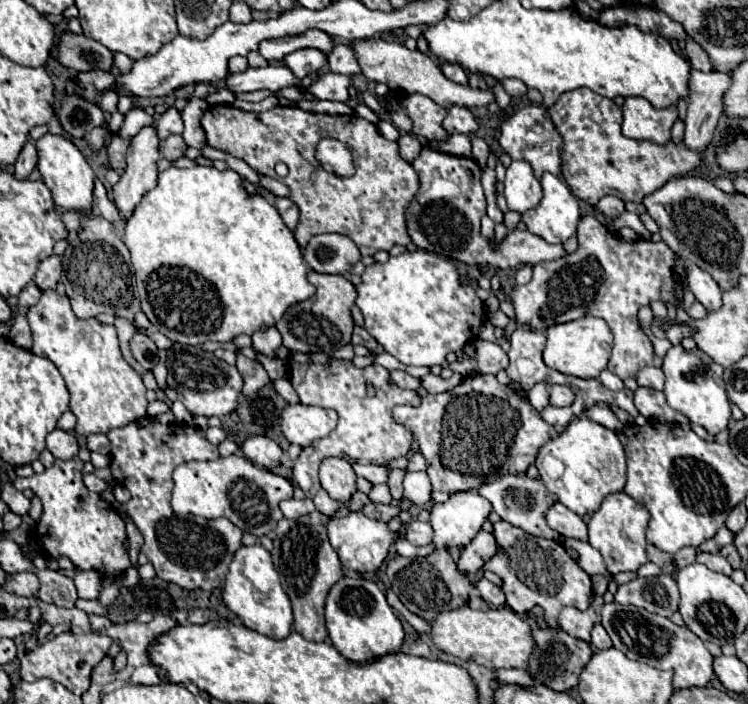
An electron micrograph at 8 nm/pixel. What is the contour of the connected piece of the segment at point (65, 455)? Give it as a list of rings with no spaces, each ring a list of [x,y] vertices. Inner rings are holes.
[[[55,429],[47,435],[47,449],[57,459],[71,459],[79,451],[75,435],[69,433],[69,431],[61,431],[61,429]]]

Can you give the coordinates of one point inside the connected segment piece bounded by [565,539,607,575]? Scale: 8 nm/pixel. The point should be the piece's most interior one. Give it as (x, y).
(590, 560)

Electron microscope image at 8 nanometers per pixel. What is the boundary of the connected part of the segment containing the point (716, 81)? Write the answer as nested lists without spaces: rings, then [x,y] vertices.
[[[691,71],[691,87],[689,87],[689,109],[687,109],[687,119],[685,119],[685,139],[683,143],[687,149],[695,151],[705,159],[707,145],[711,143],[715,129],[719,125],[719,119],[723,115],[723,93],[731,87],[731,73],[701,73],[701,71]]]

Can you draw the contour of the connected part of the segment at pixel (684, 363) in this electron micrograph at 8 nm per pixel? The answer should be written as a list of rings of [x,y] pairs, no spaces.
[[[673,345],[663,357],[663,373],[665,373],[665,397],[667,403],[681,411],[691,423],[701,425],[709,435],[717,435],[727,429],[731,419],[731,403],[723,385],[723,365],[711,361],[701,349],[687,351],[683,345]]]

